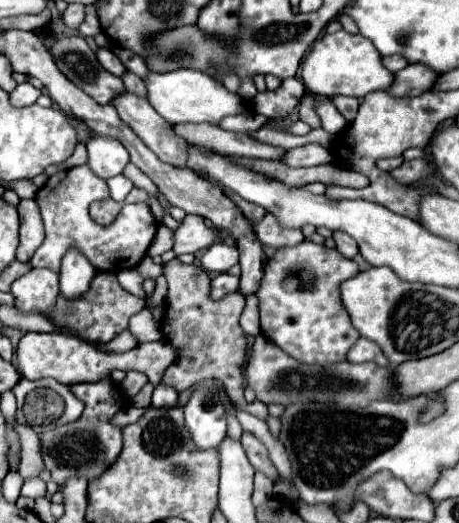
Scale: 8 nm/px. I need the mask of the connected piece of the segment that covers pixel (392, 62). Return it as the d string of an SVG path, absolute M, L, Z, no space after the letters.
M391 55L391 57L381 57L381 61L385 63L385 67L395 73L395 71L401 71L403 67L407 67L407 59L403 59L401 55Z

